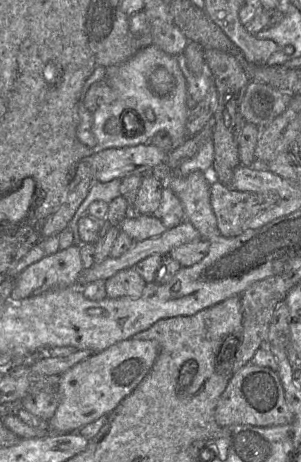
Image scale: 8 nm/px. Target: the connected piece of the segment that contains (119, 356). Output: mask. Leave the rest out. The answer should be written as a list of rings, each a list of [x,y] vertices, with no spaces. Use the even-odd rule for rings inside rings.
[[[155,340],[120,341],[91,354],[87,359],[60,375],[57,385],[58,407],[48,421],[52,434],[77,432],[87,424],[107,417],[145,378],[159,353]]]

